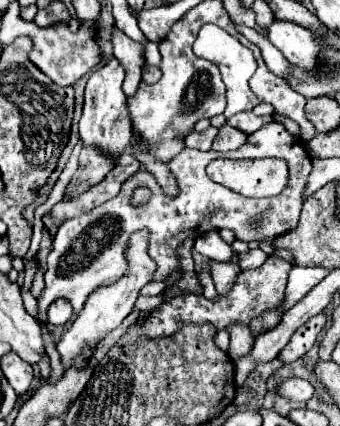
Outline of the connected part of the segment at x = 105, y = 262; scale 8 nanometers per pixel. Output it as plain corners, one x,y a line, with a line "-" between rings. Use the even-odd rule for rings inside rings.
270,123
262,127
260,131
252,133
248,141
228,153
216,153
216,151
198,151
198,149
184,149
176,161
168,163
172,173
178,179
180,195
170,199
162,193
152,173
144,171
138,175
132,175
124,185
122,191
110,199
108,203
92,209
90,213
84,213
80,217
68,219
60,225
54,247
46,261
44,271
44,291
40,293
38,301
38,323
46,323
46,309
56,299
66,299
74,307
74,313
78,315
84,307
84,301
88,299
88,293
96,289
96,285
108,285
108,281
116,281
120,273
124,273
124,241
128,241
128,233
134,233
134,229
148,229
152,233
152,257
160,269
156,269
154,281
166,279
178,265
176,249
178,245
188,237
198,237
208,231
220,231
220,229
232,229
236,233
236,239
240,241
262,241
278,237
286,231
292,231
298,225
300,209
302,209
302,191
306,177
312,171
312,161
308,151
304,149
302,141
294,135
290,135
282,125
-
250,157
280,157
288,163
288,187
276,195
266,199
248,199
238,193
232,193
224,185
216,185
206,175
206,165
212,159
250,159
-
138,187
150,189
150,199
144,205
132,205
132,193

